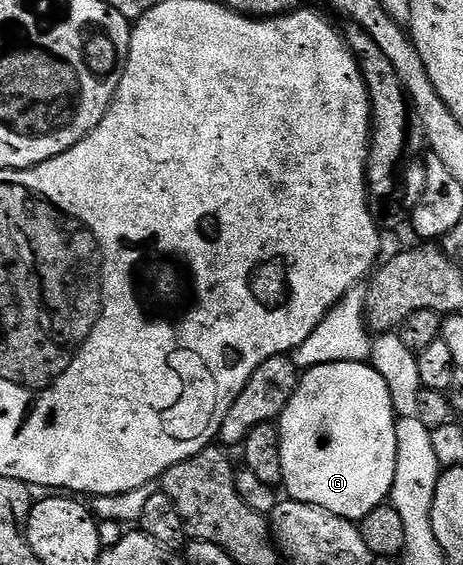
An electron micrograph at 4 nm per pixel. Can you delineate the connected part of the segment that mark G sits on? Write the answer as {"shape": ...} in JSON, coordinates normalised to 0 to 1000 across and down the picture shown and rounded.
{"shape":[[[756,639],[754,642],[702,642],[661,655],[646,669],[641,692],[633,692],[633,706],[616,720],[616,727],[603,736],[603,775],[607,777],[607,827],[611,828],[611,858],[622,865],[626,885],[650,890],[676,890],[685,897],[702,897],[702,904],[719,904],[719,912],[737,912],[762,924],[778,924],[797,904],[829,892],[844,878],[849,862],[849,841],[857,834],[857,750],[849,706],[840,699],[840,685],[832,685],[832,671],[801,644],[790,639]]]}

